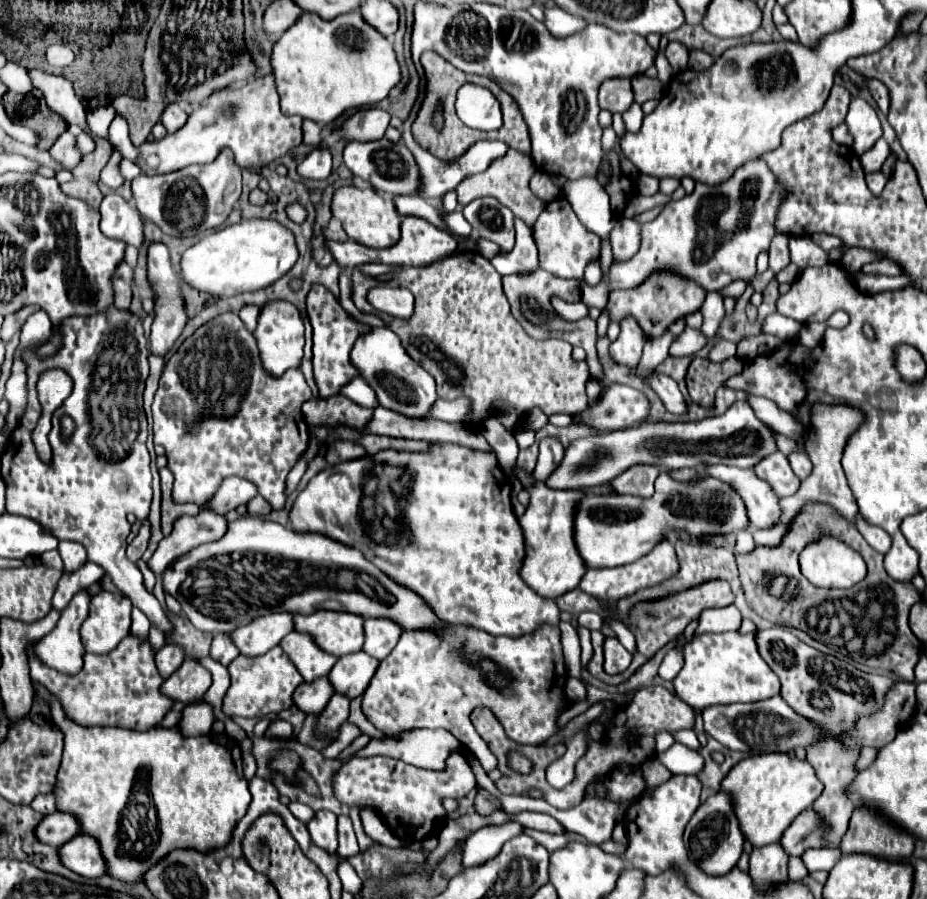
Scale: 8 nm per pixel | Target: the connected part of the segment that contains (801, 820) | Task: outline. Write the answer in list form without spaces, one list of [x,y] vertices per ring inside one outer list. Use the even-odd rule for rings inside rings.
[[[807,808],[803,810],[795,822],[785,830],[781,842],[783,842],[783,848],[787,850],[789,856],[797,856],[801,858],[803,852],[811,850],[811,848],[825,848],[825,832],[823,826],[821,826],[821,816],[813,810],[813,808]]]

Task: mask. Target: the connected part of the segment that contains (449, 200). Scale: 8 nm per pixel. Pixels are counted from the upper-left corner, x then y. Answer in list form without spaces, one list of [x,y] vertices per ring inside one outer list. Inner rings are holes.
[[[509,150],[503,158],[495,160],[483,174],[475,174],[475,176],[463,180],[463,182],[457,186],[457,194],[456,191],[453,190],[449,191],[447,196],[443,196],[443,212],[445,212],[445,214],[455,212],[455,210],[457,210],[457,200],[459,200],[459,204],[467,204],[467,202],[471,202],[471,200],[475,200],[475,198],[481,198],[481,196],[495,196],[499,202],[507,204],[507,206],[511,208],[511,212],[513,212],[517,218],[521,218],[521,220],[531,228],[531,226],[535,224],[537,216],[545,210],[545,202],[541,202],[541,200],[529,190],[529,180],[531,180],[531,176],[535,174],[535,170],[537,170],[537,168],[535,168],[535,164],[531,162],[529,156],[525,156],[525,154],[519,152],[519,150]]]

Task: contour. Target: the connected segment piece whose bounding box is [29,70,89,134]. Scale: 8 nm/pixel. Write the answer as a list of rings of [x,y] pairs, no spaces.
[[[29,70],[29,78],[35,88],[39,88],[47,100],[47,106],[55,110],[57,114],[63,114],[67,124],[79,124],[89,134],[87,122],[85,122],[85,106],[77,98],[73,90],[73,82],[69,82],[63,76],[47,74],[43,70]]]

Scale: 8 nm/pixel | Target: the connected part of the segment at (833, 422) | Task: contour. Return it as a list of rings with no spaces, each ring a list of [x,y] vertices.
[[[815,404],[811,412],[813,412],[813,416],[811,416],[811,436],[805,442],[805,450],[807,450],[807,454],[813,462],[813,472],[807,480],[801,482],[801,488],[793,496],[783,498],[783,526],[753,532],[753,538],[755,538],[757,546],[765,546],[765,548],[779,546],[783,536],[789,530],[789,524],[791,524],[793,516],[797,516],[803,506],[817,504],[817,502],[831,506],[841,518],[845,518],[855,528],[857,504],[855,504],[853,494],[847,486],[847,480],[845,480],[845,474],[843,474],[843,468],[841,468],[841,456],[843,456],[843,446],[847,442],[847,434],[851,434],[851,430],[855,426],[859,426],[859,422],[863,422],[863,414],[855,408],[851,408],[851,406],[827,406],[827,404]]]

